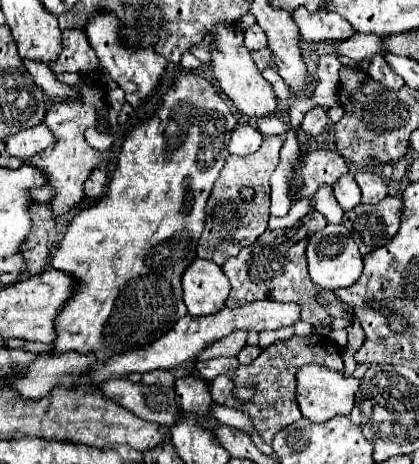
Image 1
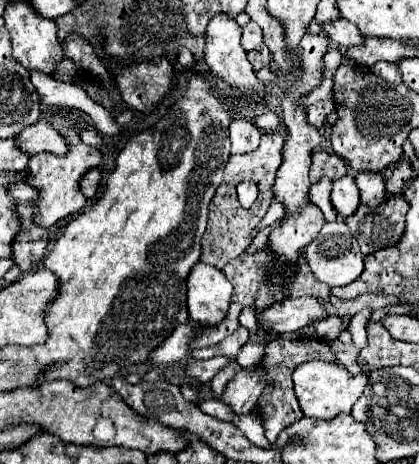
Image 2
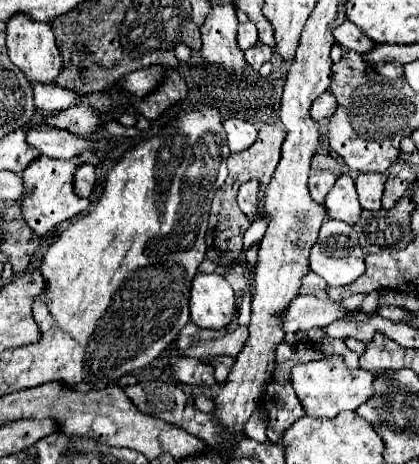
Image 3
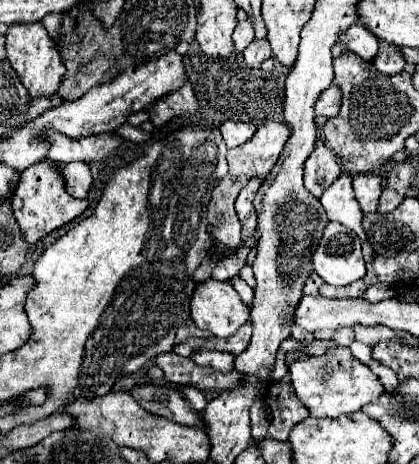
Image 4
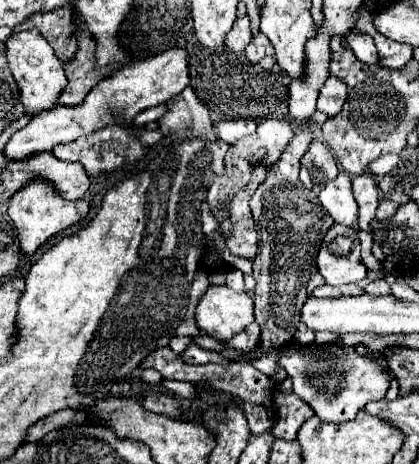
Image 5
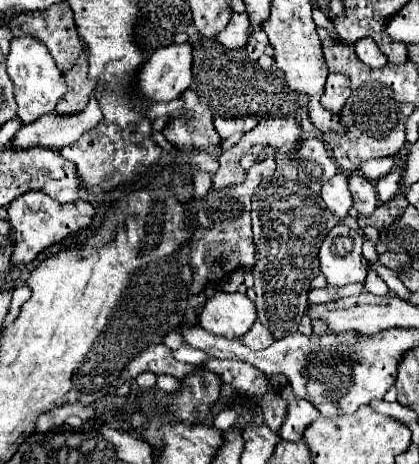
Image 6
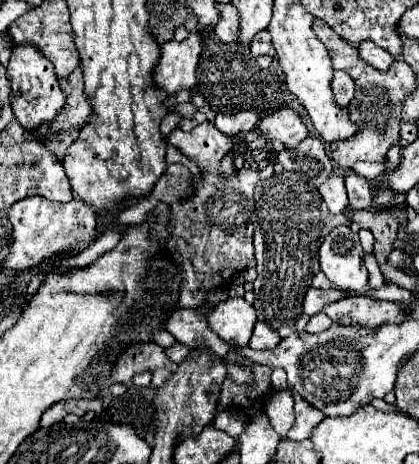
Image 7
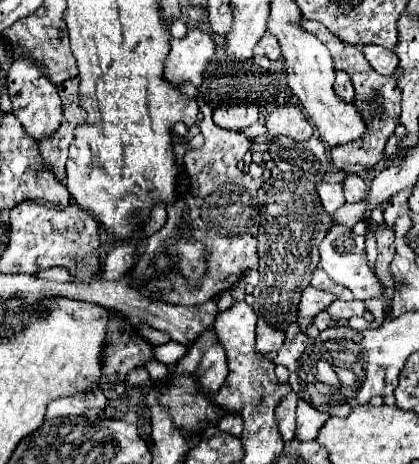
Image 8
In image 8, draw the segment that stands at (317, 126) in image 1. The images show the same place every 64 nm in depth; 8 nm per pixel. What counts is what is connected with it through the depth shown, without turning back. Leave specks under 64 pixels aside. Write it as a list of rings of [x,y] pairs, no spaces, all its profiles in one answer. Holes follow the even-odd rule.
[[[336,72],[334,92],[336,92],[336,96],[340,96],[340,100],[354,102],[354,88],[352,88],[352,82],[348,80],[346,72]]]

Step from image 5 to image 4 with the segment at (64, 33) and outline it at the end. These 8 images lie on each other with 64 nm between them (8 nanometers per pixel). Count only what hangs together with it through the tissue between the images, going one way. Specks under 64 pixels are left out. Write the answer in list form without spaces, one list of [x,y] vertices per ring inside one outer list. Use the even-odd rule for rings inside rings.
[[[52,14],[52,16],[46,16],[44,20],[42,20],[42,24],[46,26],[46,30],[48,30],[48,34],[54,38],[58,32],[60,32],[60,18],[62,18],[62,14]]]

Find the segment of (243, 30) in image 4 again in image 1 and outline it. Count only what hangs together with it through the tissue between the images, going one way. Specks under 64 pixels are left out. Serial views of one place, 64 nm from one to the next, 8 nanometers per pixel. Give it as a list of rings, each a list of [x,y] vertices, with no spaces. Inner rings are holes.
[[[254,24],[248,30],[244,30],[244,44],[248,50],[264,50],[268,48],[268,38],[264,36],[264,30]]]

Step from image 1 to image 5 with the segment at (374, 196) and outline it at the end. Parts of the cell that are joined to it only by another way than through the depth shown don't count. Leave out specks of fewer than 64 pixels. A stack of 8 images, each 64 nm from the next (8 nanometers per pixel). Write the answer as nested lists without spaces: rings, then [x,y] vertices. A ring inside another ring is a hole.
[[[360,174],[360,176],[352,176],[352,188],[354,188],[354,198],[358,202],[360,228],[372,233],[370,222],[376,216],[376,208],[378,208],[378,200],[380,200],[378,182],[372,174]]]

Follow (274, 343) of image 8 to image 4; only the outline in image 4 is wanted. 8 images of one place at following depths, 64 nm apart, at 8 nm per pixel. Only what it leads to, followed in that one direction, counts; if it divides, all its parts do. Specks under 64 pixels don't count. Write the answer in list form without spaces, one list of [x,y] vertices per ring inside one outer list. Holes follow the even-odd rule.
[[[244,324],[234,336],[230,338],[188,338],[186,342],[174,346],[174,352],[180,356],[190,356],[196,350],[218,350],[218,352],[230,352],[238,356],[246,350],[252,334],[252,324]]]

